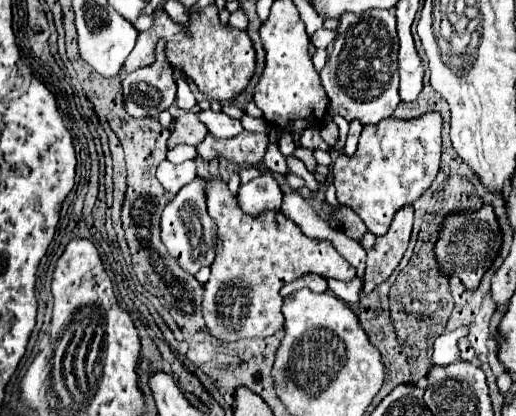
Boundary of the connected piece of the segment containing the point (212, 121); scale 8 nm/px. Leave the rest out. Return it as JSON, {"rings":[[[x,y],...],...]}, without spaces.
{"rings":[[[203,110],[203,112],[199,112],[199,120],[203,120],[205,128],[207,128],[209,134],[213,134],[215,138],[235,138],[237,134],[243,132],[241,122],[229,118],[229,116],[223,114],[223,112]]]}

